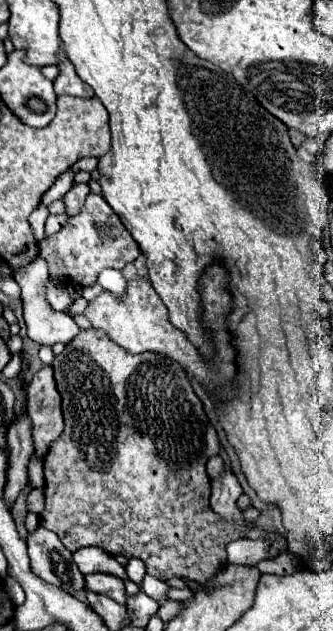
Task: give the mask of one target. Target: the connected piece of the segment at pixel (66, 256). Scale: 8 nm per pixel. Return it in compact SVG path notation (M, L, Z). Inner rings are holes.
M88 194L82 210L76 216L70 216L68 224L58 234L54 234L50 240L40 242L40 256L48 260L50 270L54 268L54 252L66 266L66 280L90 286L96 282L96 276L102 268L122 270L124 264L134 262L140 254L140 248L132 234L124 228L120 218L114 214L114 210L108 206L104 196Z

